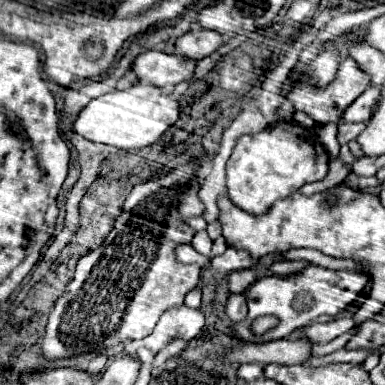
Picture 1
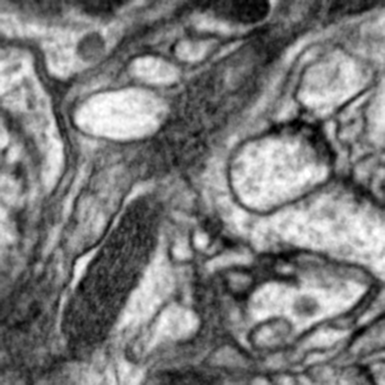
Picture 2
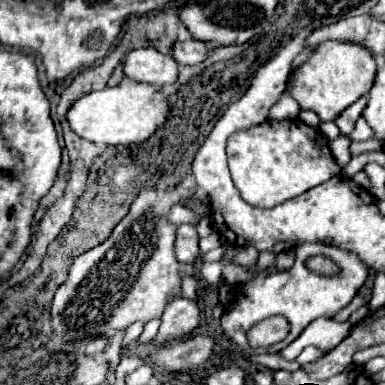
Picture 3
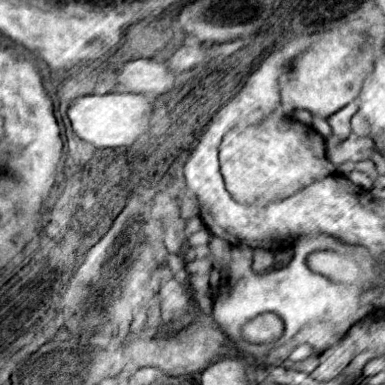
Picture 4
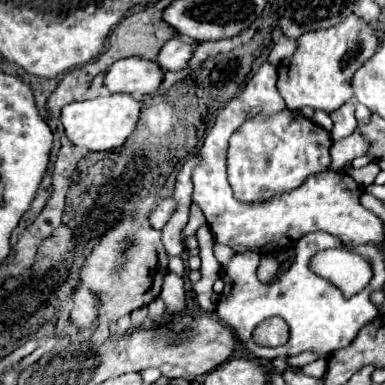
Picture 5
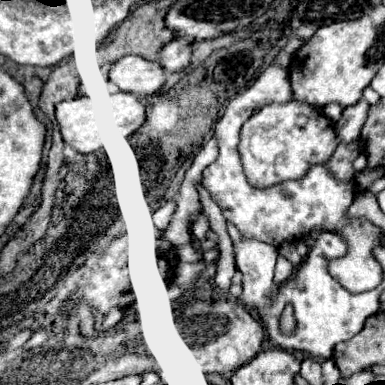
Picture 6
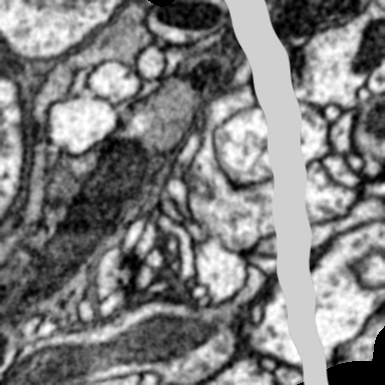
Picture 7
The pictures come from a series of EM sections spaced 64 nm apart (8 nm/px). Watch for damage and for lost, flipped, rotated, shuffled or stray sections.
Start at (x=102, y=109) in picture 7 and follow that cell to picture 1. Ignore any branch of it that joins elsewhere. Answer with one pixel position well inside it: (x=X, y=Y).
(x=133, y=119)

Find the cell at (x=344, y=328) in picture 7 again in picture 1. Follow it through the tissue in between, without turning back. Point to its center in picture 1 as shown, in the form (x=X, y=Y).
(x=296, y=300)

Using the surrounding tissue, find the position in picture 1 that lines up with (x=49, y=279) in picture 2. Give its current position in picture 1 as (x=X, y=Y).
(x=50, y=280)

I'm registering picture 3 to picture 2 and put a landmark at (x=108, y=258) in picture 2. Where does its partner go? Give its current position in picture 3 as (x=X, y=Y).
(x=111, y=260)

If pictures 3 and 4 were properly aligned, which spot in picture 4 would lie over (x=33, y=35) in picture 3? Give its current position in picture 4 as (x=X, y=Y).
(x=36, y=30)

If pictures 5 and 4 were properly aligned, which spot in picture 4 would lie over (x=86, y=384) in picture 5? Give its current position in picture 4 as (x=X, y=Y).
(x=86, y=377)

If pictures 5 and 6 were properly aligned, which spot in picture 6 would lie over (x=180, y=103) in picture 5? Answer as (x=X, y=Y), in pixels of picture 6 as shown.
(x=188, y=101)

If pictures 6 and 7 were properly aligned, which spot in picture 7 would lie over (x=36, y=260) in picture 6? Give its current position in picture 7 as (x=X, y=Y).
(x=38, y=258)

